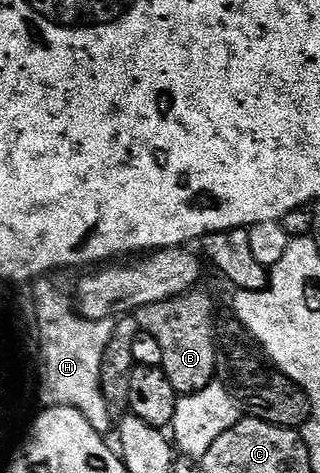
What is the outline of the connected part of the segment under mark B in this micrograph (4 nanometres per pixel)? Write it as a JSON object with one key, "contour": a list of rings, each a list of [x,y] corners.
{"contour":[[[192,289],[186,295],[175,295],[172,299],[140,307],[133,317],[141,331],[157,337],[157,342],[161,344],[163,372],[179,396],[197,393],[213,382],[217,375],[215,303],[203,289]]]}

